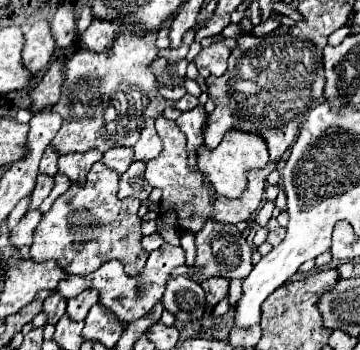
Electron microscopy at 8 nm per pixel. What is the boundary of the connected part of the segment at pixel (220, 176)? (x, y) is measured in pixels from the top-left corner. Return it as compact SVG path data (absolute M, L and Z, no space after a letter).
M230 130L230 134L226 134L224 140L214 150L210 150L206 146L198 148L200 172L204 172L210 180L210 184L214 186L214 190L226 198L238 198L248 184L248 180L246 180L248 170L264 168L266 162L268 162L266 142L262 142L262 138L258 138L258 134L244 134L240 130Z

